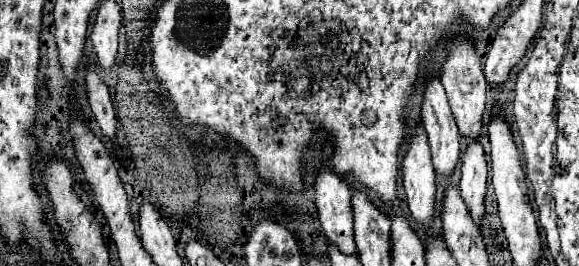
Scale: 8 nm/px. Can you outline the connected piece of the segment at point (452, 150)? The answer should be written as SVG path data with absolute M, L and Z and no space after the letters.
M437 77L427 81L427 89L421 103L421 119L429 135L431 155L435 171L451 175L461 153L461 135L451 113L445 89Z

